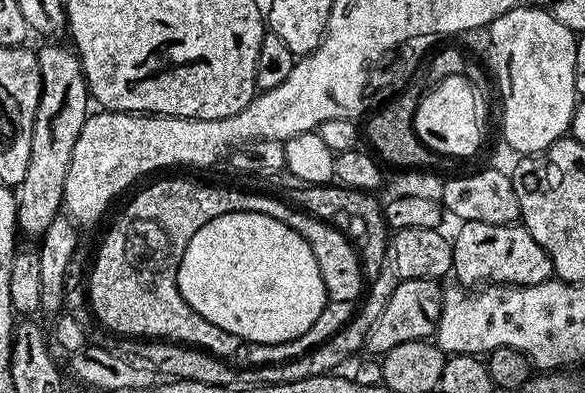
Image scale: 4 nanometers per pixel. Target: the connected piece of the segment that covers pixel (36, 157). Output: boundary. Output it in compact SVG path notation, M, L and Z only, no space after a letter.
M46 44L43 50L37 51L42 95L32 124L28 168L24 171L24 180L20 180L16 187L19 231L34 240L41 239L42 234L48 232L52 220L63 213L64 180L68 176L68 164L72 164L72 148L76 148L76 136L80 136L80 128L84 128L88 117L88 91L82 61L69 45L58 45L62 44Z

